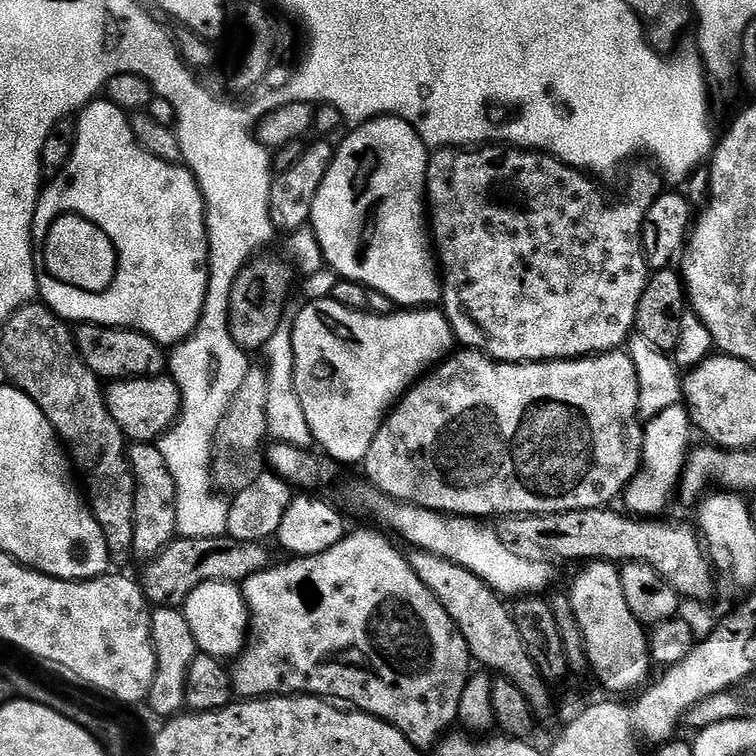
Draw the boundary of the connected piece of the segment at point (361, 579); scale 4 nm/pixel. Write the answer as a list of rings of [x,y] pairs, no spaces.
[[[349,531],[342,538],[342,542],[338,542],[338,546],[330,546],[330,550],[326,550],[326,554],[288,558],[285,559],[285,564],[273,563],[271,566],[263,568],[258,574],[247,576],[243,580],[242,591],[244,601],[248,604],[250,635],[244,651],[235,657],[230,668],[232,691],[237,697],[245,700],[259,700],[270,696],[318,696],[335,698],[337,701],[352,700],[353,709],[367,712],[370,716],[377,716],[380,720],[393,724],[416,748],[432,750],[439,745],[442,737],[451,729],[448,727],[452,723],[454,725],[457,723],[462,702],[462,690],[466,690],[466,682],[473,671],[474,661],[466,646],[466,638],[462,638],[458,626],[454,626],[454,622],[450,618],[450,614],[446,614],[442,602],[438,602],[438,598],[434,598],[434,594],[424,585],[422,578],[418,578],[418,574],[414,574],[407,555],[403,551],[400,553],[383,536],[385,533],[380,532]]]

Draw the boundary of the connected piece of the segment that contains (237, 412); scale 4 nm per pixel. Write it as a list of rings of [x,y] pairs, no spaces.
[[[249,367],[245,380],[234,402],[230,402],[228,416],[223,419],[216,443],[212,446],[212,483],[221,493],[235,494],[246,490],[254,478],[266,471],[266,443],[268,435],[268,415],[266,402],[270,398],[268,373],[263,367]]]

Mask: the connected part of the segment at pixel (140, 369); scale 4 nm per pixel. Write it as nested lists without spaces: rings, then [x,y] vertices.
[[[77,323],[74,328],[76,345],[84,364],[90,366],[101,381],[133,380],[139,376],[159,376],[168,367],[165,345],[132,328],[107,328],[104,324]]]

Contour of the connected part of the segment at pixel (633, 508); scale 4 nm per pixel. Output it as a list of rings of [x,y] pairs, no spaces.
[[[679,404],[667,407],[654,419],[645,423],[643,450],[641,452],[641,467],[634,479],[627,485],[622,500],[625,500],[625,509],[641,518],[658,518],[664,514],[670,498],[675,495],[679,487],[681,470],[692,448],[694,429],[689,418],[688,409]]]

